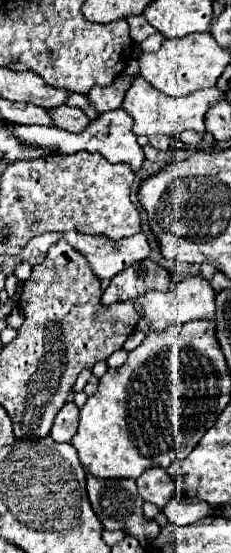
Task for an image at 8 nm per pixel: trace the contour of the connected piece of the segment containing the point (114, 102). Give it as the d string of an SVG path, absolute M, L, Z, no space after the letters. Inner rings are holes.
M120 75L118 79L114 79L106 87L100 87L100 85L92 87L92 91L88 93L88 97L94 101L94 107L98 109L98 113L104 113L104 111L110 111L110 109L118 109L122 105L124 93L132 85L132 79L134 77Z

